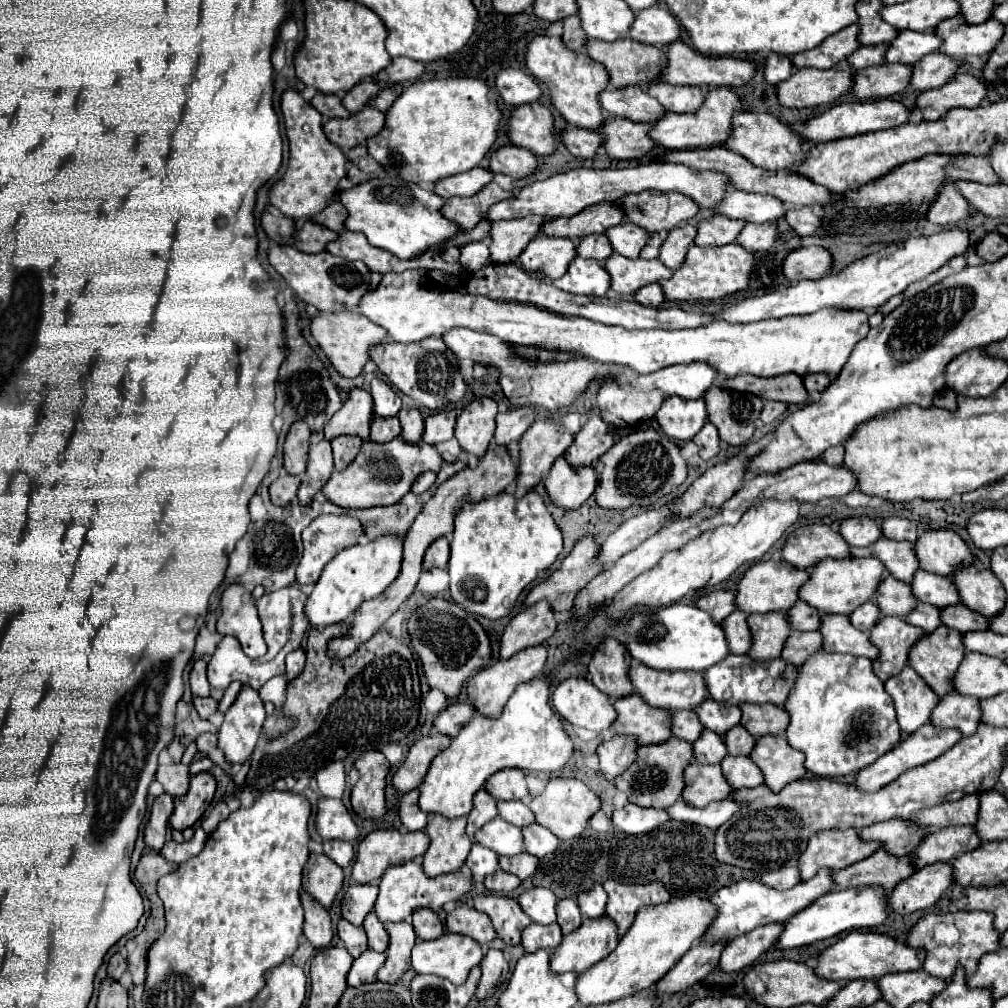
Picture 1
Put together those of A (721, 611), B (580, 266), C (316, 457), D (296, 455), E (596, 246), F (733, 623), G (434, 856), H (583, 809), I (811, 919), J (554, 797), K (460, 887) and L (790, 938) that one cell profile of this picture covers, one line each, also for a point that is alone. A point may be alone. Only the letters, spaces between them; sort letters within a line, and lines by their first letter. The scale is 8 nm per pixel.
A
B
C
D
E
F
G
H J
I L
K

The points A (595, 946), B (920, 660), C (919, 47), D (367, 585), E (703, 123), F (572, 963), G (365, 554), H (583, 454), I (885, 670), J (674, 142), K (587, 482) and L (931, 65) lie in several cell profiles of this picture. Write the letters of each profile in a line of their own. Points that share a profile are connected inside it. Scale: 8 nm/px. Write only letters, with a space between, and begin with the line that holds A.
A F
B
C
D G
E J
H
I
K
L

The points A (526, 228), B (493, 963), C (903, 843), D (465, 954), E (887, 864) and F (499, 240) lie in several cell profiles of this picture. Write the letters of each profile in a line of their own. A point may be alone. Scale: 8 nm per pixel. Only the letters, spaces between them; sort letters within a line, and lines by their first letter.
A F
B
C
D
E

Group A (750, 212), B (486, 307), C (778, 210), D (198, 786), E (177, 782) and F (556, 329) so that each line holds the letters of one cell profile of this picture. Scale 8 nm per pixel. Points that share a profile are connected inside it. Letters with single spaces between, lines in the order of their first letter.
A C
B F
D
E

